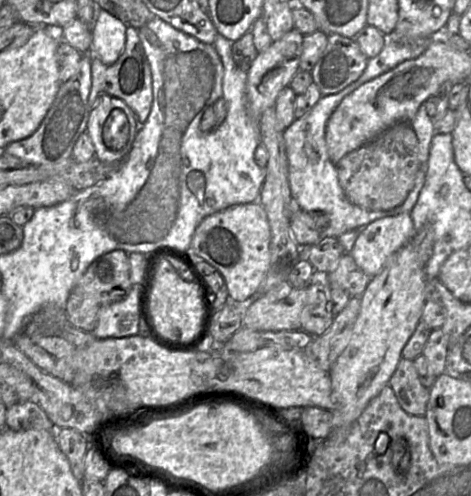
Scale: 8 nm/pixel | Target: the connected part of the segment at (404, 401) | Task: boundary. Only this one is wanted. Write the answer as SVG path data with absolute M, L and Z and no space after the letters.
M401 358L389 384L406 413L413 416L425 416L430 389L421 384L413 360Z

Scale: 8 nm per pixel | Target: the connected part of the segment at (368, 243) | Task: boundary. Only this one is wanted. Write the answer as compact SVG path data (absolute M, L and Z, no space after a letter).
M410 213L384 217L362 228L350 255L371 278L416 234Z

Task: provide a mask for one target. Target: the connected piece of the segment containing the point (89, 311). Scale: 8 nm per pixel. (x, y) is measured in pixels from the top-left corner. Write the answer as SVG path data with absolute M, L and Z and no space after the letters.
M114 250L101 255L90 264L69 295L65 308L68 322L83 331L92 332L97 326L100 309L123 300L132 286L128 253Z

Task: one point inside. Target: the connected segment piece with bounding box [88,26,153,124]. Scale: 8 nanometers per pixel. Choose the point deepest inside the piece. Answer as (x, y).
(129, 78)

